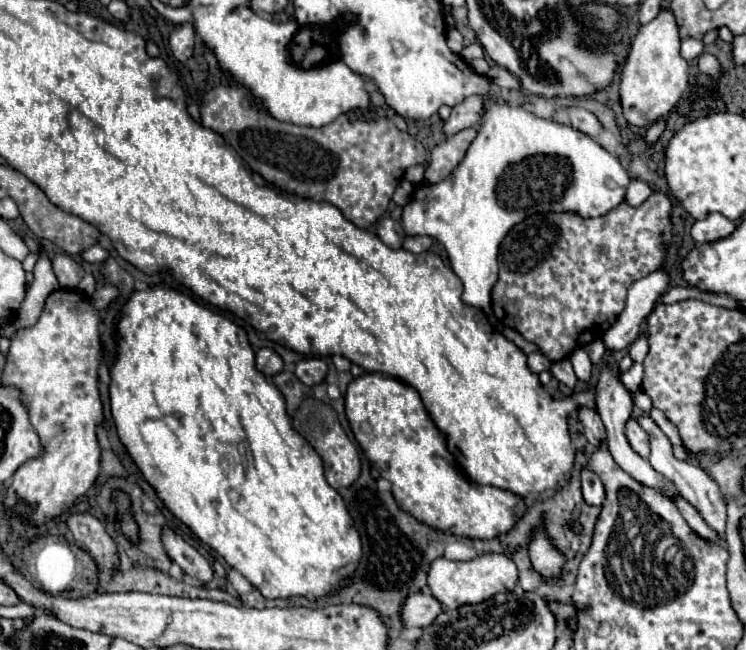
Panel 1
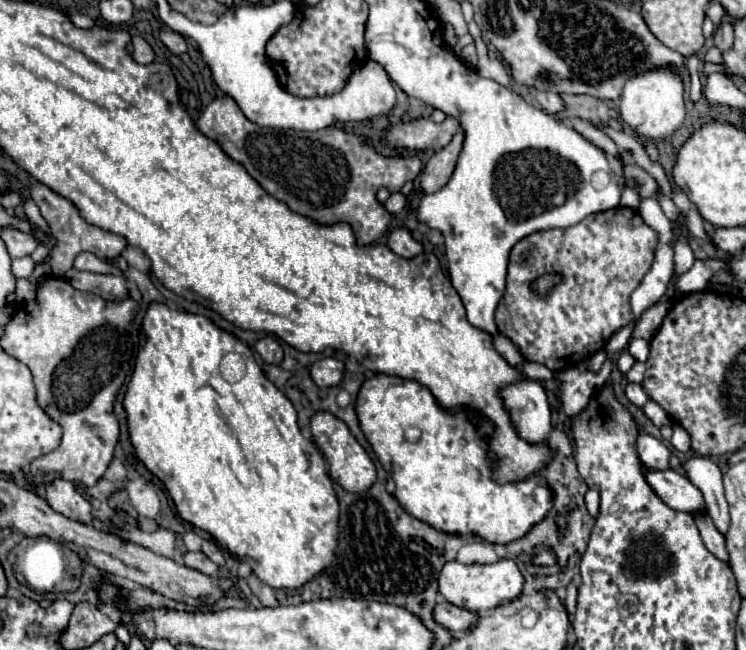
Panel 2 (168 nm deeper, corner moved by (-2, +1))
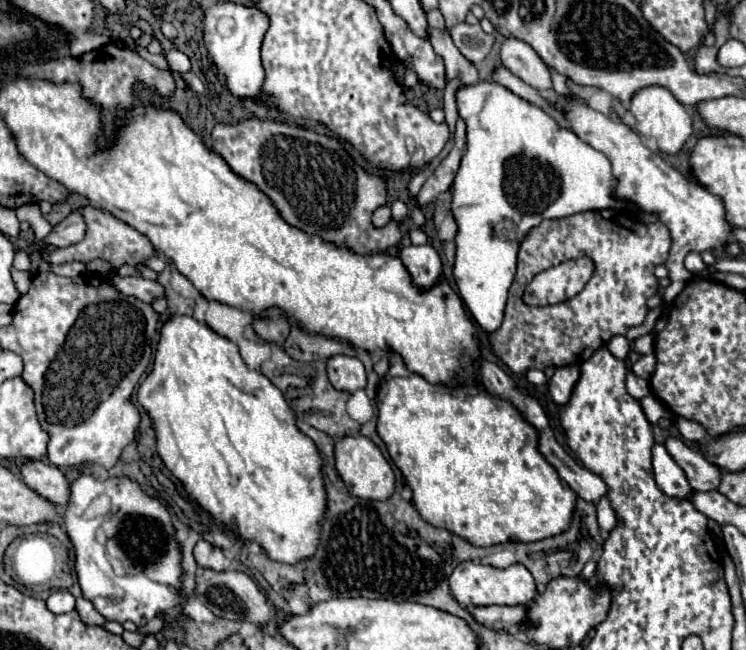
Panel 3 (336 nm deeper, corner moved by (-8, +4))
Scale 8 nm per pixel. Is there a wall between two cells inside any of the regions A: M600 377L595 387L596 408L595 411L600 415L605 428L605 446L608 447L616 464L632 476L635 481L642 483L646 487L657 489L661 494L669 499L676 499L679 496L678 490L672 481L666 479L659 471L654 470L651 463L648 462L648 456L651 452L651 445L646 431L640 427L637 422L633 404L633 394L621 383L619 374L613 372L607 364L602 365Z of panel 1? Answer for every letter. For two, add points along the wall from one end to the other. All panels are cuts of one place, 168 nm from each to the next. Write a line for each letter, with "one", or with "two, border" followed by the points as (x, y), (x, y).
A: two, border (634, 417), (627, 421), (624, 430), (625, 434), (629, 444), (641, 456), (647, 459)

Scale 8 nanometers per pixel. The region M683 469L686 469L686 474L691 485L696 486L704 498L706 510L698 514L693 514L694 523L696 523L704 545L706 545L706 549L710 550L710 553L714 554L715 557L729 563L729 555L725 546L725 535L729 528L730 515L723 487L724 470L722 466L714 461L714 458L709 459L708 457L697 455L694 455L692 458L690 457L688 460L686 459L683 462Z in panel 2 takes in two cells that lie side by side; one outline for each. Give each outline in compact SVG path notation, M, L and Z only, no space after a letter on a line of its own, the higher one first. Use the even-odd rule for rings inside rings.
M694 455L683 462L688 480L696 486L704 498L707 514L721 534L726 535L730 524L729 506L723 487L722 466L714 458Z
M706 510L693 514L693 517L706 549L710 550L710 553L714 554L715 557L729 563L729 555L725 546L725 534L719 532Z

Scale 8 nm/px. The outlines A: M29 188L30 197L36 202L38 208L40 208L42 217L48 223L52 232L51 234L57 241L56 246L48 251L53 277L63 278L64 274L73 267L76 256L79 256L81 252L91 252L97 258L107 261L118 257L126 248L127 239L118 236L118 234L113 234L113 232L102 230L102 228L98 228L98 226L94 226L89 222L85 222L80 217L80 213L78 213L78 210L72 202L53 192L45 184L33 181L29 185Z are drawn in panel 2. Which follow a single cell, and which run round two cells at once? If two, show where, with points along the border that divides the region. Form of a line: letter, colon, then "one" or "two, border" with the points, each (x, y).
A: one

